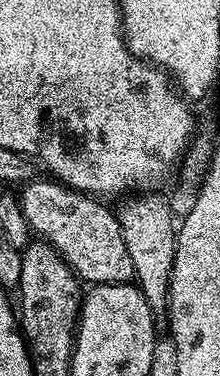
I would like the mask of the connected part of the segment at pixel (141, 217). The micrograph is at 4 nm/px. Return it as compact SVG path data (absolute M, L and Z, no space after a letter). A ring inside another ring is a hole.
M147 191L132 196L127 199L132 201L124 200L124 205L117 209L121 235L125 238L125 247L129 247L129 259L133 263L134 280L145 295L145 303L149 303L151 314L155 317L155 328L159 331L166 330L169 325L171 272L177 236L177 221L171 218L171 205L161 194L159 191Z

